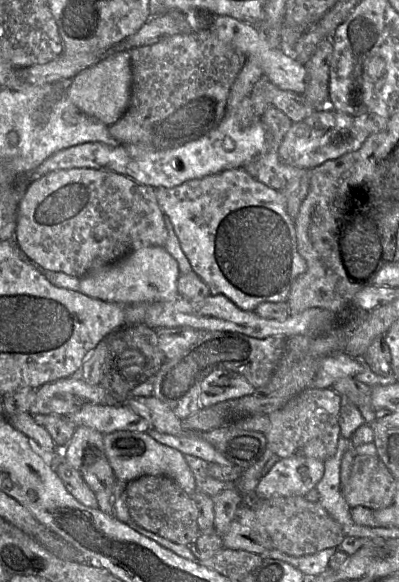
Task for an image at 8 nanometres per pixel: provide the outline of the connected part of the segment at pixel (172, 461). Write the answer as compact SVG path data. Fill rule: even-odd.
M115 431L104 435L103 445L106 458L115 477L125 484L144 475L167 476L173 479L189 496L192 496L196 491L195 479L184 455L177 449L158 443L147 433Z

